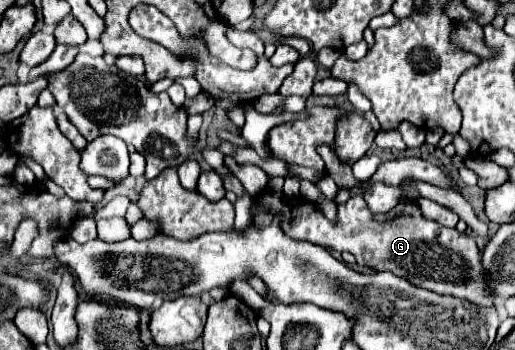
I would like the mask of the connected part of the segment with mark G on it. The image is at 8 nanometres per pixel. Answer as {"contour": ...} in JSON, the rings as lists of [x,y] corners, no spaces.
{"contour":[[[264,190],[254,202],[260,202],[262,206],[254,218],[254,224],[270,224],[272,216],[278,212],[282,214],[282,230],[296,240],[308,240],[336,252],[352,252],[360,266],[368,266],[372,270],[390,270],[392,274],[438,294],[450,294],[478,306],[496,306],[496,296],[490,292],[490,282],[484,276],[482,254],[476,246],[476,240],[468,234],[460,234],[454,228],[424,220],[414,200],[400,202],[396,208],[392,208],[392,212],[372,216],[364,204],[364,198],[356,196],[338,206],[336,224],[326,220],[318,206],[306,200],[286,200],[284,194]]]}

